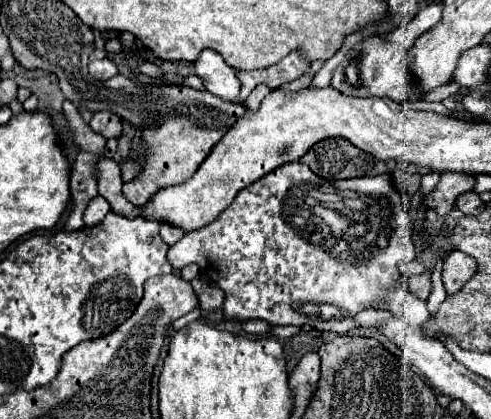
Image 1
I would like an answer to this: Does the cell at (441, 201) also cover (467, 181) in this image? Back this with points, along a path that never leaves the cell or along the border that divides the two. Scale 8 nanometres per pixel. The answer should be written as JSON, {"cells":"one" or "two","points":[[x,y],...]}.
{"cells":"one","points":[[447,205],[451,197]]}

